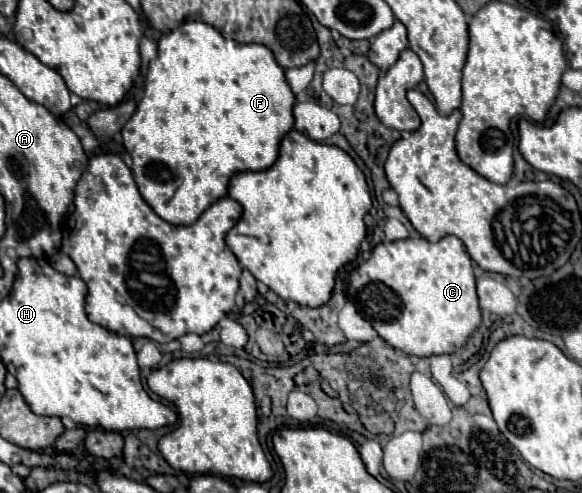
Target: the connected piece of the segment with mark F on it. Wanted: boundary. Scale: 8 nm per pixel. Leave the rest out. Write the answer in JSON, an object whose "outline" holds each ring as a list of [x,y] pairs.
{"outline":[[[185,21],[181,27],[177,27],[175,31],[163,35],[159,39],[159,53],[157,57],[149,63],[147,69],[147,85],[145,85],[145,93],[141,103],[137,105],[137,111],[133,113],[133,117],[123,125],[123,145],[129,151],[131,159],[133,159],[133,175],[137,181],[137,187],[143,195],[143,199],[151,205],[151,209],[165,219],[171,225],[191,225],[199,219],[199,215],[211,207],[217,199],[227,195],[227,183],[235,173],[241,171],[263,171],[269,169],[277,157],[279,157],[279,145],[281,139],[293,129],[295,119],[293,119],[293,105],[295,105],[295,95],[285,79],[285,69],[279,67],[279,63],[275,61],[275,55],[269,47],[263,45],[245,45],[245,43],[237,43],[237,41],[229,41],[225,39],[215,27],[203,23],[203,21]]]}

